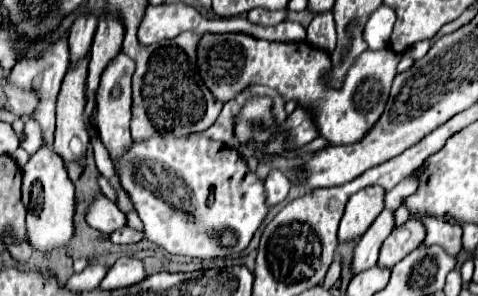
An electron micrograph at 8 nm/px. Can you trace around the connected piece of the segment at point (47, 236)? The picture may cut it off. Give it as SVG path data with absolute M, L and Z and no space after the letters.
M40 147L22 167L22 173L22 203L28 209L28 241L42 251L48 247L66 247L74 233L74 185L68 179L62 157L54 149Z

